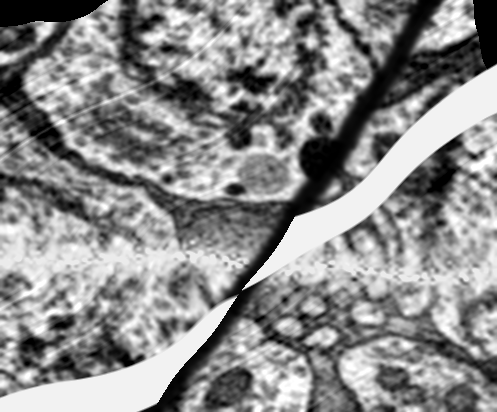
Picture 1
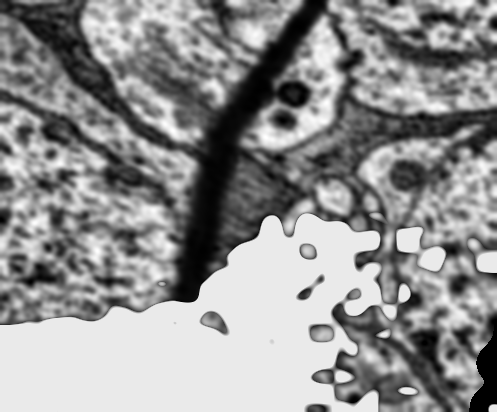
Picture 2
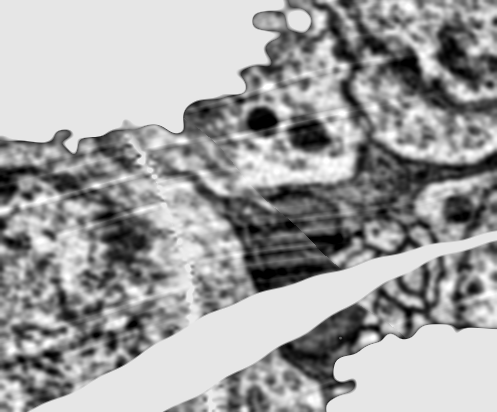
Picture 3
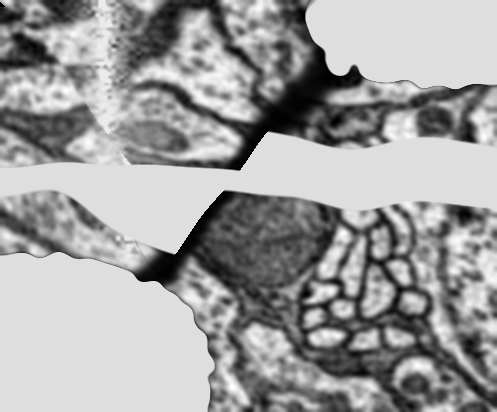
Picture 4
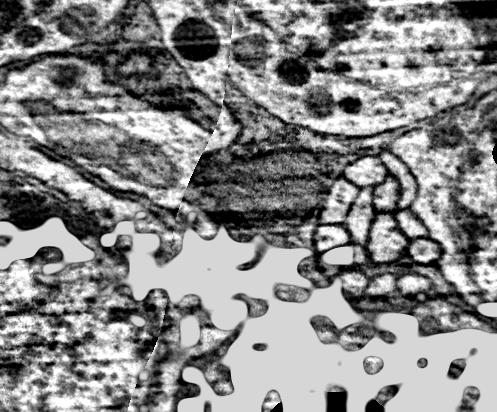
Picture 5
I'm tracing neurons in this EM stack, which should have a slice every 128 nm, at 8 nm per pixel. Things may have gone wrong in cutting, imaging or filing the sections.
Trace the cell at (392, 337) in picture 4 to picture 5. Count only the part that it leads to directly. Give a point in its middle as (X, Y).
(408, 284)

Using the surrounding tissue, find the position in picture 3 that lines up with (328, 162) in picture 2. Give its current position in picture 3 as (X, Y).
(377, 200)

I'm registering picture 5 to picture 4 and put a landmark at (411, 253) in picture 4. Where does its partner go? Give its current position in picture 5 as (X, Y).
(410, 204)

